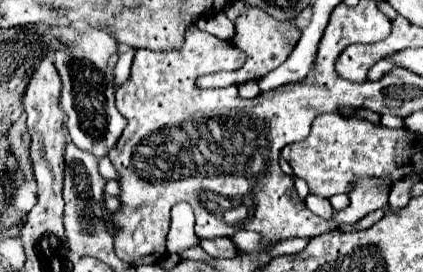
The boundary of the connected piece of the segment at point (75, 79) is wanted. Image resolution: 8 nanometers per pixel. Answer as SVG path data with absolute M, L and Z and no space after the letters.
M86 27L82 39L74 45L68 45L66 51L56 51L54 65L62 77L62 111L66 115L66 133L72 137L72 143L82 151L92 153L96 159L108 155L108 151L120 139L126 119L118 115L114 103L114 75L106 69L106 61L116 53L118 43L104 31Z

